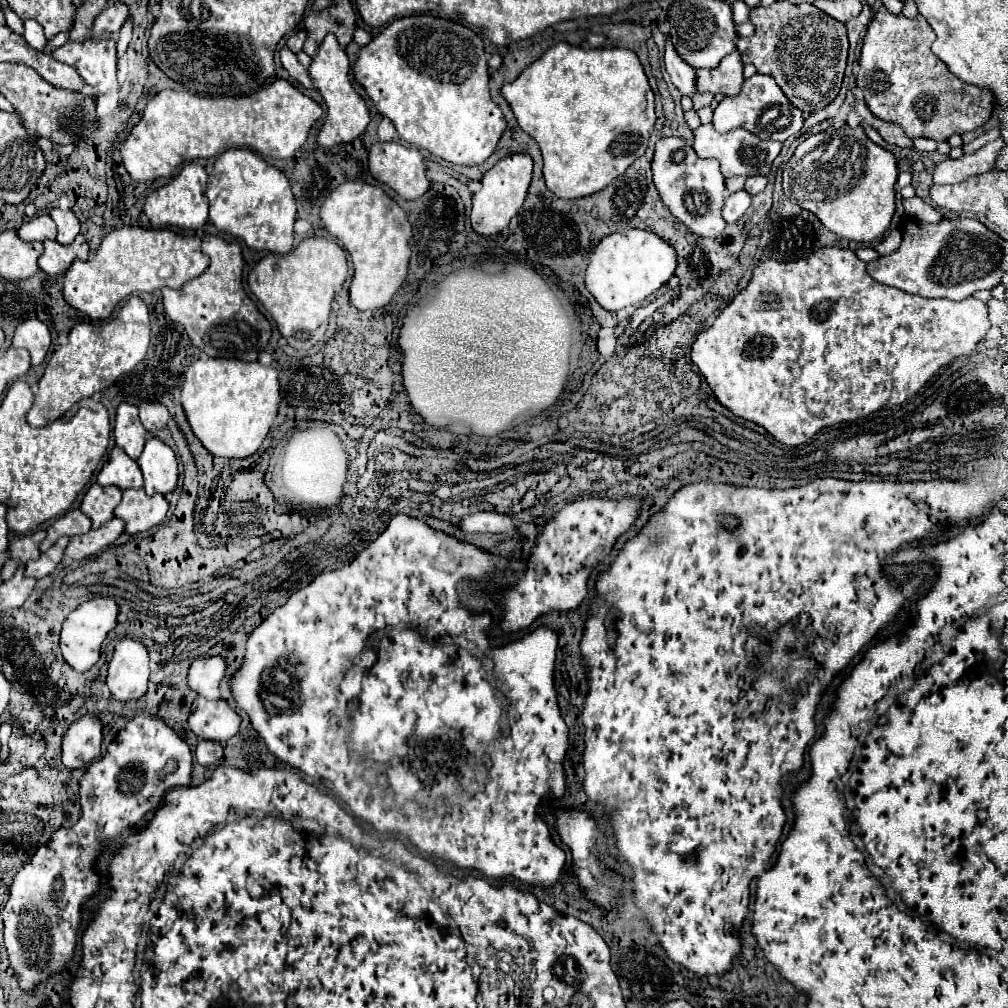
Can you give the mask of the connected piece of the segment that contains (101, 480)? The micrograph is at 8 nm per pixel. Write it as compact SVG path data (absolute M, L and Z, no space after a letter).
M112 447L112 451L108 453L108 461L102 465L96 481L102 487L114 485L122 491L140 489L144 485L140 469L136 467L136 461L130 459L126 453L122 453L120 447Z

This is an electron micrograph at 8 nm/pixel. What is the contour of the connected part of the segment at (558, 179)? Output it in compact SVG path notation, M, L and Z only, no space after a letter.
M556 43L538 61L528 65L516 81L502 85L500 95L508 101L520 129L538 141L544 157L546 187L560 199L588 197L620 177L632 161L644 155L650 127L656 121L654 93L642 63L634 51L620 47L584 51L568 43Z

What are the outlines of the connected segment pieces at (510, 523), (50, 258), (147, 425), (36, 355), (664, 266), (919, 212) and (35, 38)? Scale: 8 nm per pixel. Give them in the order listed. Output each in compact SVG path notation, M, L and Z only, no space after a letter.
M474 513L474 515L466 515L456 523L458 529L462 529L464 533L514 533L514 519L510 515L502 515L502 513Z
M78 235L72 245L60 245L58 241L44 241L44 253L40 255L40 269L46 275L62 275L74 259L88 259L88 243L84 235Z
M142 403L138 411L140 411L140 423L150 433L166 427L166 423L170 421L170 413L162 403Z
M28 319L16 327L12 347L28 349L32 365L40 365L50 347L50 331L42 321Z
M630 229L606 235L592 251L584 285L590 295L606 311L624 309L632 303L646 301L654 291L658 291L676 271L676 251L664 243L658 235L644 229Z
M920 197L902 199L902 205L904 205L904 211L908 217L914 217L914 219L920 219L926 223L938 223L942 219L942 215L932 205L922 201Z
M26 19L24 21L24 39L26 39L26 43L30 45L30 47L34 47L34 49L44 49L44 45L46 45L46 37L44 37L44 31L42 31L42 27L40 27L40 23L36 23L36 19Z

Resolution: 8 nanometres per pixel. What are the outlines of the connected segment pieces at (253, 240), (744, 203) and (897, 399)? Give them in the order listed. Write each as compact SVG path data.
M248 149L224 151L216 159L214 169L208 177L206 197L210 203L210 221L216 225L216 229L220 229L232 237L240 237L250 249L256 249L256 251L270 251L270 253L286 255L292 249L292 243L294 243L292 227L296 221L296 201L290 191L290 183L282 171L268 165L256 153L252 153Z
M736 191L736 193L730 193L726 199L724 199L724 207L722 207L722 217L726 223L736 223L744 213L746 209L750 207L750 195L746 191Z
M824 247L800 261L790 261L790 263L762 261L762 263L758 263L748 285L730 301L730 305L726 309L722 309L722 313L716 317L714 325L708 327L706 331L698 333L698 337L692 345L692 351L690 351L690 359L700 369L704 379L708 381L708 387L714 391L720 405L730 409L736 417L764 427L776 441L796 447L796 445L812 439L824 427L866 417L882 407L902 405L940 367L948 365L952 359L956 359L960 355L970 355L976 349L976 343L986 335L988 327L990 327L990 321L988 321L986 303L982 303L974 297L968 297L964 301L948 301L948 299L922 299L918 295L908 295L896 287L876 283L872 277L868 277L866 263L860 261L854 255L854 251L842 249L842 247Z

